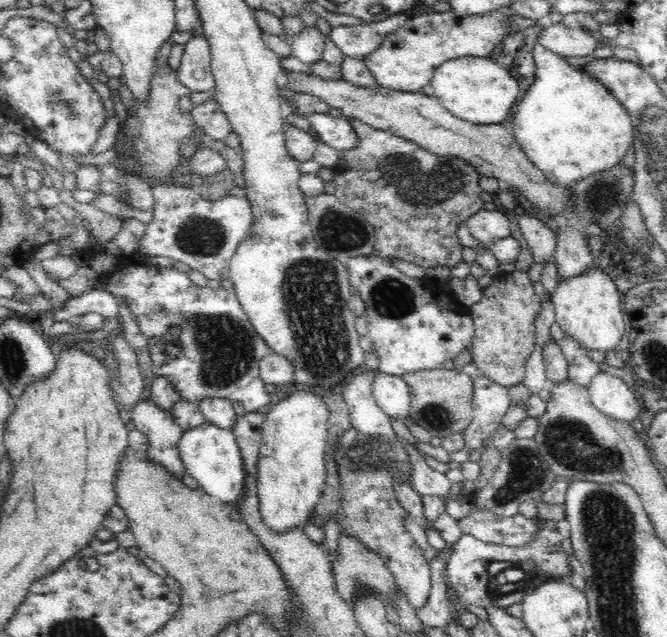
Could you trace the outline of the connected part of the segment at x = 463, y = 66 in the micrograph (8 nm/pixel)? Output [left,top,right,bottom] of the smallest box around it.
[430,56,520,124]

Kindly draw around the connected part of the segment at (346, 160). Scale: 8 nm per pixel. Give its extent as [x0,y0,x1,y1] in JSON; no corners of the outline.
[332,119,484,268]

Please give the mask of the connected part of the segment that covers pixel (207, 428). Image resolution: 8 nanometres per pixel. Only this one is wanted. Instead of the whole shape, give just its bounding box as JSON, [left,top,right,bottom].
[178,423,246,507]

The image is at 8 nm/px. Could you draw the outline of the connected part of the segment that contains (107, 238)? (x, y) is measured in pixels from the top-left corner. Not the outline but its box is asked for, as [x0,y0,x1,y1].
[60,189,123,246]

